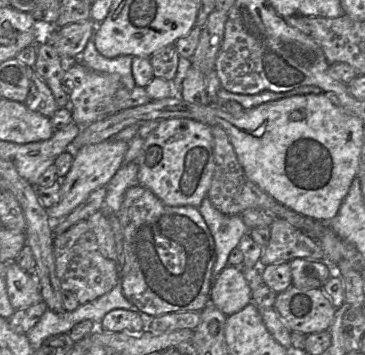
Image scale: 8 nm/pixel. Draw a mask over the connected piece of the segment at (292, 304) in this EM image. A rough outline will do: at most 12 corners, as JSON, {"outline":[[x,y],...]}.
{"outline":[[294,285],[274,309],[291,331],[329,331],[336,311],[322,288]]}

